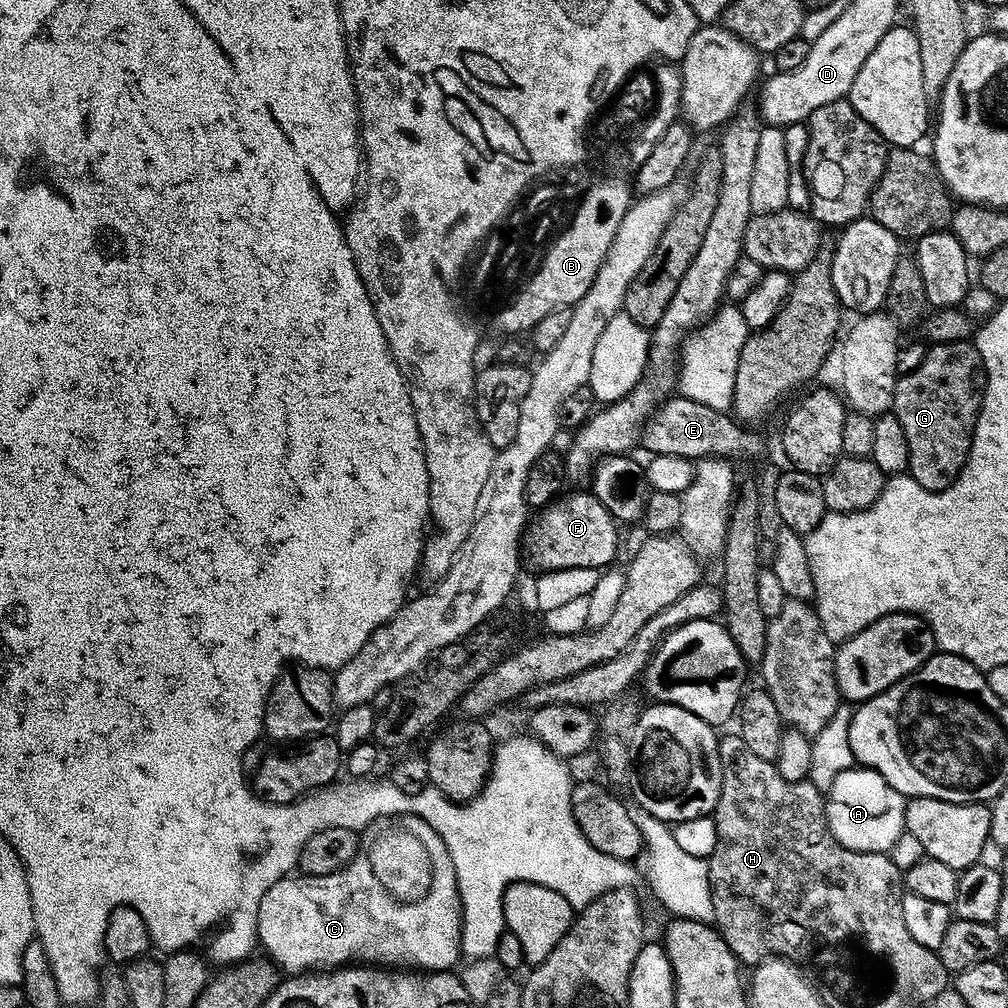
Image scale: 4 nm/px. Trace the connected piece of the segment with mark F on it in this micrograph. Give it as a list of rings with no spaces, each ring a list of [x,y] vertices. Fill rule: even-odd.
[[[591,491],[570,492],[537,511],[531,517],[522,537],[522,548],[527,559],[529,556],[533,566],[541,568],[541,573],[554,574],[570,567],[604,570],[616,556],[616,547],[620,544],[620,536],[616,533],[618,521],[612,517],[610,510],[606,510],[606,506],[602,506],[602,502],[598,502]]]

